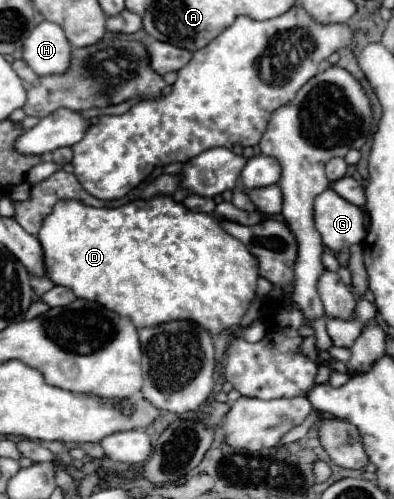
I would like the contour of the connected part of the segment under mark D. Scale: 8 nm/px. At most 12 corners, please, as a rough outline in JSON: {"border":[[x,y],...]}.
{"border":[[171,195],[59,201],[45,275],[135,327],[241,323],[257,259]]}

